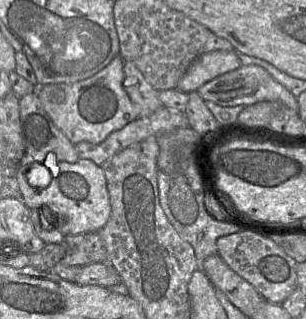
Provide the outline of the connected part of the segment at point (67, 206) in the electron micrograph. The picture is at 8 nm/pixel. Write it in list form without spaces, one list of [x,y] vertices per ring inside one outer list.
[[[25,152],[25,155],[20,161],[18,170],[18,183],[20,197],[16,198],[21,200],[30,210],[47,208],[51,215],[55,217],[59,216],[62,219],[60,226],[57,228],[65,237],[70,235],[79,235],[83,233],[99,232],[110,218],[111,205],[109,199],[109,193],[107,190],[106,177],[101,166],[96,163],[87,160],[80,159],[78,162],[57,162],[56,159],[45,160],[45,165],[40,166],[40,171],[35,174],[34,178],[30,180],[26,178],[26,172],[35,163],[34,159]]]

